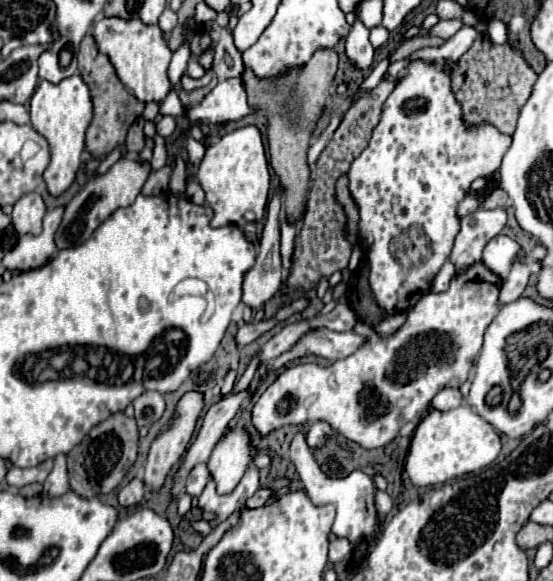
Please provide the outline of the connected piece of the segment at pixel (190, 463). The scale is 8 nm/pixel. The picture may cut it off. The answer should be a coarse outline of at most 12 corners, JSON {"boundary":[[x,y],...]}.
{"boundary":[[249,388],[213,404],[175,476],[173,494],[183,490],[189,470],[207,462],[213,446],[239,408]]}

